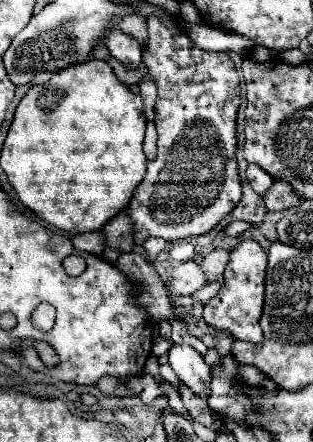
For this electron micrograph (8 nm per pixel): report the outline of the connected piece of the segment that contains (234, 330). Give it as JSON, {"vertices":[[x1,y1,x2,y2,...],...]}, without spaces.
{"vertices":[[245,239,237,247,233,247,229,253,229,263,223,273,225,281,223,281,219,293,209,303,205,303,203,317,205,317,207,325,211,325,215,329,225,329,235,339,261,343,263,331,259,327,259,317,263,311,265,267,267,267,267,253,263,251,263,247,257,241]]}

